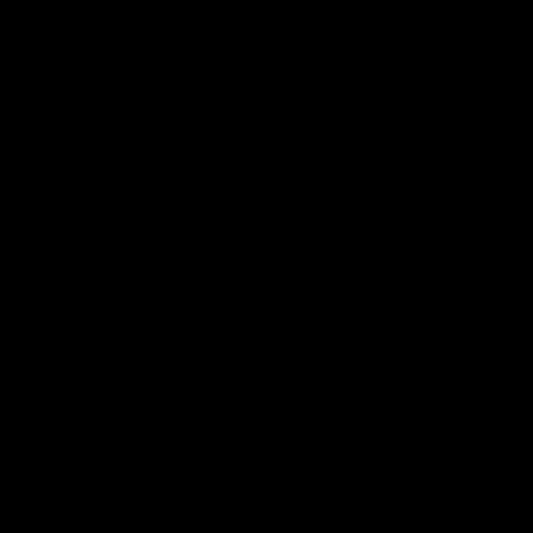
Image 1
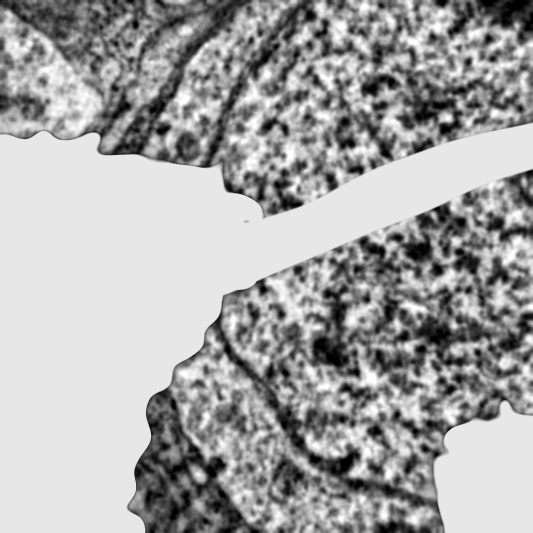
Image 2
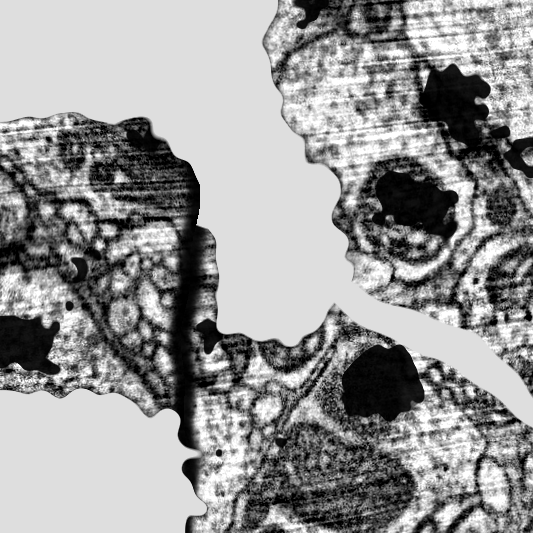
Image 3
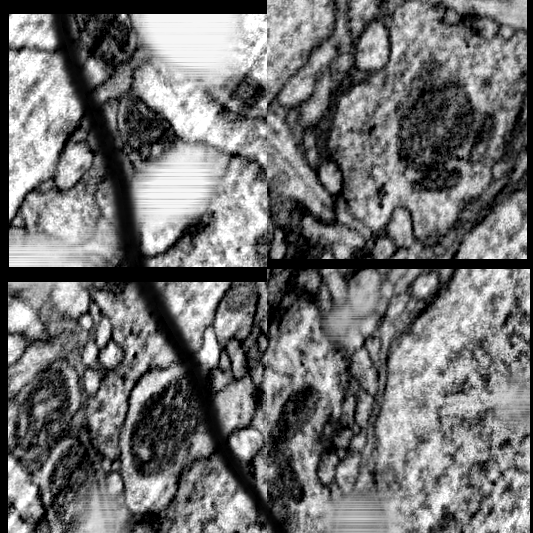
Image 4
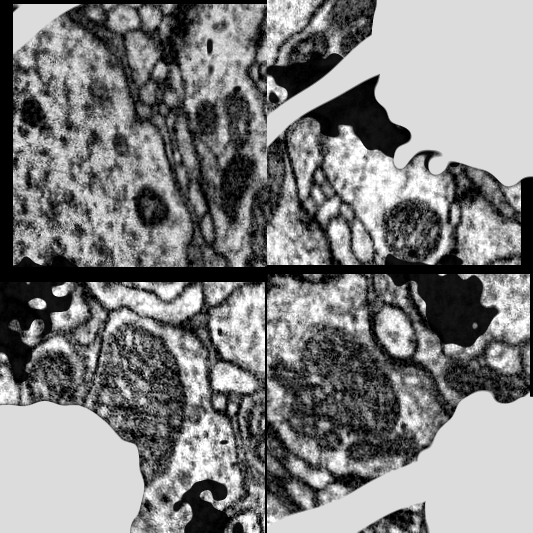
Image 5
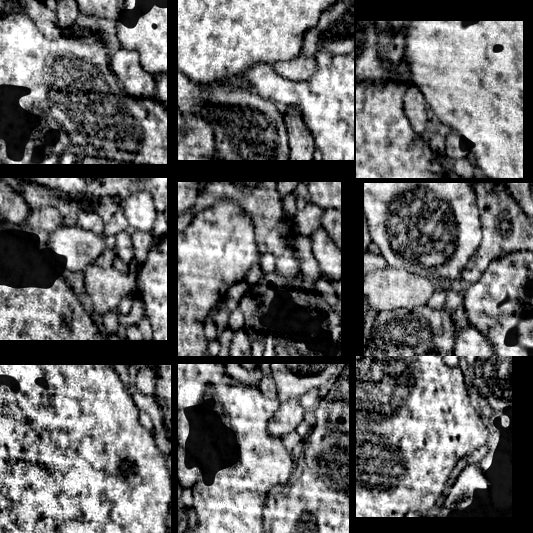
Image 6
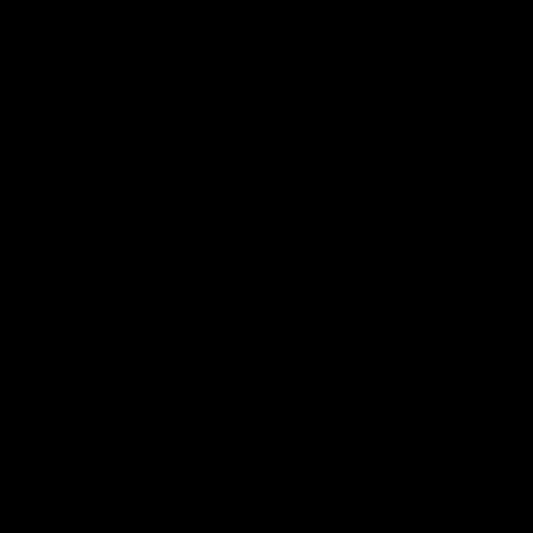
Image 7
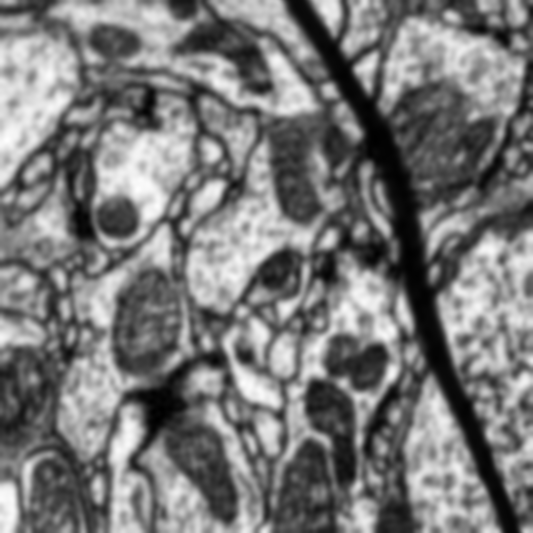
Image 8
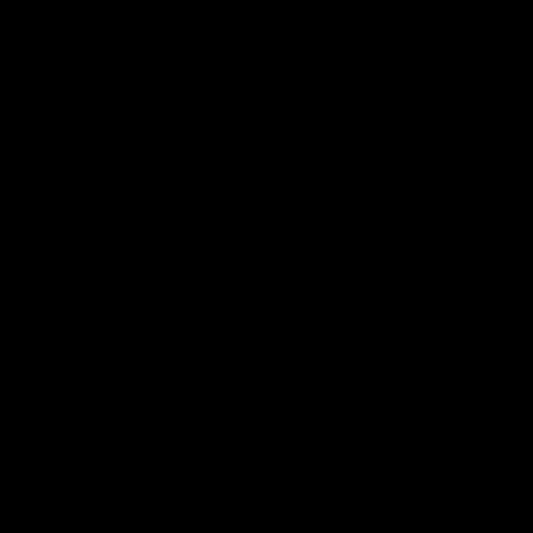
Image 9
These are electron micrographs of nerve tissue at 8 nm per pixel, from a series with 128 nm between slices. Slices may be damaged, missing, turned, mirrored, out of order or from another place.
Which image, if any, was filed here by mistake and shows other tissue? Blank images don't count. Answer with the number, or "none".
2

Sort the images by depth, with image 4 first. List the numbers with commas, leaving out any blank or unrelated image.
4, 8, 5, 6, 3

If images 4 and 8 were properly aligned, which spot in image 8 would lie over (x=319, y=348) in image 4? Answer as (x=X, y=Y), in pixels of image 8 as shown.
(x=382, y=320)

